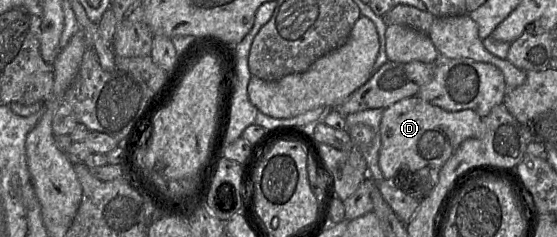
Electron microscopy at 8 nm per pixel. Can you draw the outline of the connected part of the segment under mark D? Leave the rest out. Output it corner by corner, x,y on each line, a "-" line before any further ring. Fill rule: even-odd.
418,96
404,98
383,110
380,122
381,147
379,166
385,180
395,178
400,172
422,172
428,175
433,188
438,182
439,171
455,153
460,144
468,138
482,135
482,120
475,111
447,111
427,103

